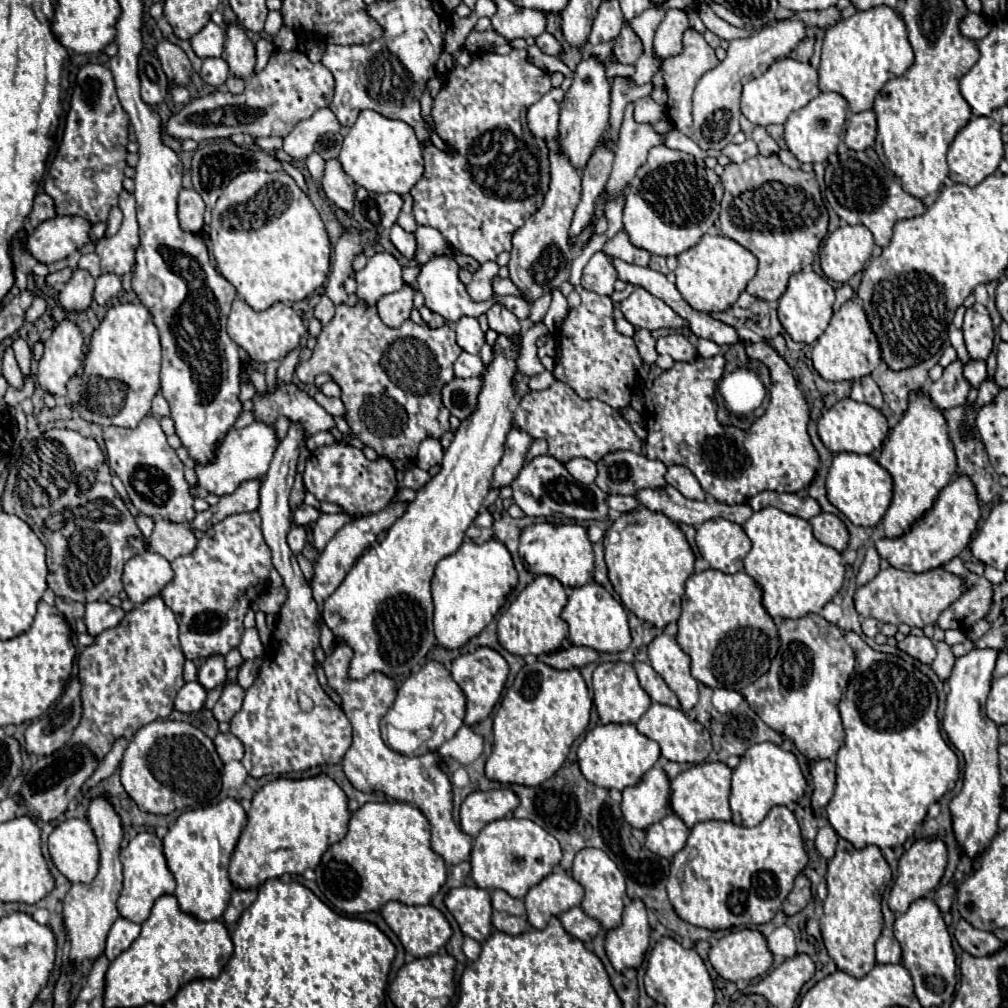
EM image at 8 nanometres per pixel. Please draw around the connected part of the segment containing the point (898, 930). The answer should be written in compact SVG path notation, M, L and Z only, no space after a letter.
M926 897L914 901L906 913L898 915L894 923L894 937L902 945L902 965L914 979L914 991L920 1005L942 1005L946 999L950 999L956 987L956 957L940 907Z

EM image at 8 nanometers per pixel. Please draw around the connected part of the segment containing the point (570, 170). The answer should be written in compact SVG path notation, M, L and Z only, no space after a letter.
M558 139L546 141L548 157L550 157L550 183L544 195L542 207L526 219L526 223L512 237L510 251L510 279L526 293L526 301L536 301L544 291L550 291L556 285L562 285L570 275L572 251L568 243L570 221L574 209L580 201L580 173L568 161L568 157L560 151Z

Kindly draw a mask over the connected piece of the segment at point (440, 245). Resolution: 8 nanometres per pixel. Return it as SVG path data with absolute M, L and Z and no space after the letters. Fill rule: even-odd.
M418 225L418 229L416 229L416 241L418 241L418 253L416 253L414 261L408 261L408 265L414 265L416 261L418 263L426 263L432 255L442 255L448 249L442 233L438 229L434 229L434 227Z

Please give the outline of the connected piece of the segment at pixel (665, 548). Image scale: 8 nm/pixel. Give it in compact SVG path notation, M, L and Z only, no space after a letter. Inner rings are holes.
M642 505L634 513L622 513L614 529L618 531L618 537L610 537L610 531L604 535L604 553L608 577L614 585L614 591L620 595L624 607L640 619L652 623L654 627L666 627L668 623L674 623L680 617L680 599L684 593L684 583L694 573L696 559L682 529L664 513L654 513ZM626 519L644 519L644 523L626 523Z

